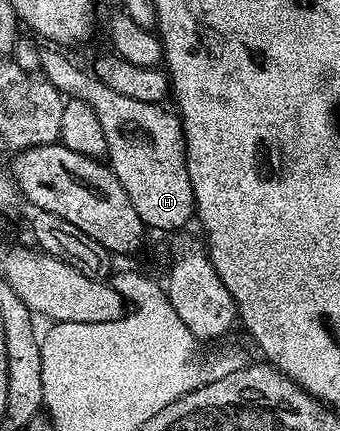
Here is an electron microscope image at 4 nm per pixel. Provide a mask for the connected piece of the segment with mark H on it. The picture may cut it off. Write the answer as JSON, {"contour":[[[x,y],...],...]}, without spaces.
{"contour":[[[54,45],[40,48],[39,65],[42,75],[64,97],[84,101],[93,107],[100,127],[103,128],[107,162],[132,200],[132,207],[136,209],[143,226],[167,233],[183,230],[187,226],[185,224],[195,216],[195,197],[192,195],[192,183],[188,175],[186,136],[181,118],[173,110],[168,111],[163,104],[138,101],[114,91],[89,70],[86,72],[80,69],[63,53],[61,48]]]}

